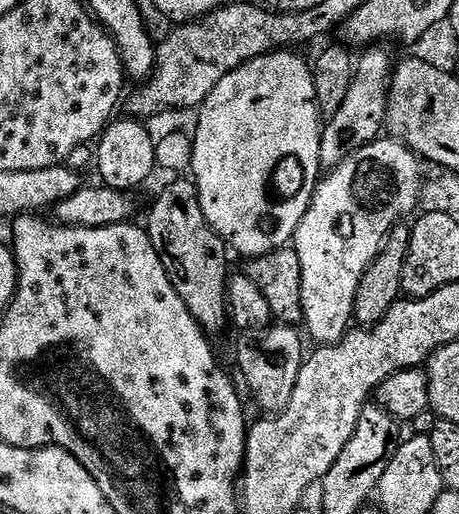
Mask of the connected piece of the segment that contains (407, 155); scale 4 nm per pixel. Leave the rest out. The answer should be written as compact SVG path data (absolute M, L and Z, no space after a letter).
M379 137L374 142L357 148L330 174L320 178L309 209L305 217L301 217L301 225L295 231L293 248L300 259L302 322L307 325L308 333L319 345L338 343L347 334L353 323L354 297L362 275L387 242L387 234L396 230L398 223L395 222L420 206L423 181L423 173L419 171L421 160L398 139L386 138Z

